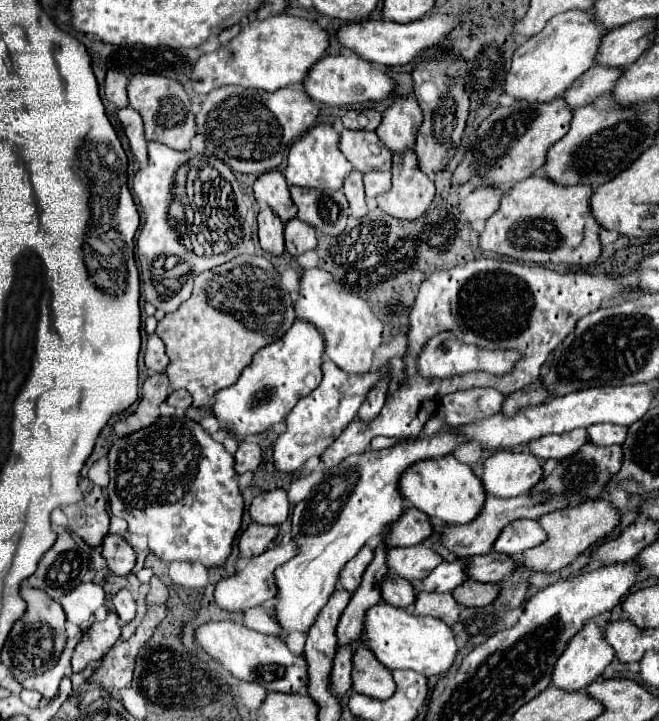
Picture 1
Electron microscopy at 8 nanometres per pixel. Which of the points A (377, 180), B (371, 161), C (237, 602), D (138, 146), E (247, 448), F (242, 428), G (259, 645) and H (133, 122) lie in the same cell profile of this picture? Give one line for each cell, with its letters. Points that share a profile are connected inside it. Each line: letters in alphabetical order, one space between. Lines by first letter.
A
B
C
D H
E
F
G

